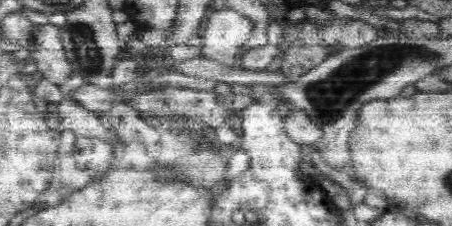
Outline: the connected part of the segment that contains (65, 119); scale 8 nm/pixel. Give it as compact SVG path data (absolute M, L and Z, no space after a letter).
M63 96L60 101L56 101L55 103L61 122L63 123L63 128L70 129L74 133L75 141L77 137L104 137L105 139L110 139L112 142L115 140L116 135L113 134L113 131L109 131L102 126L97 112L86 109L79 101L68 96Z

